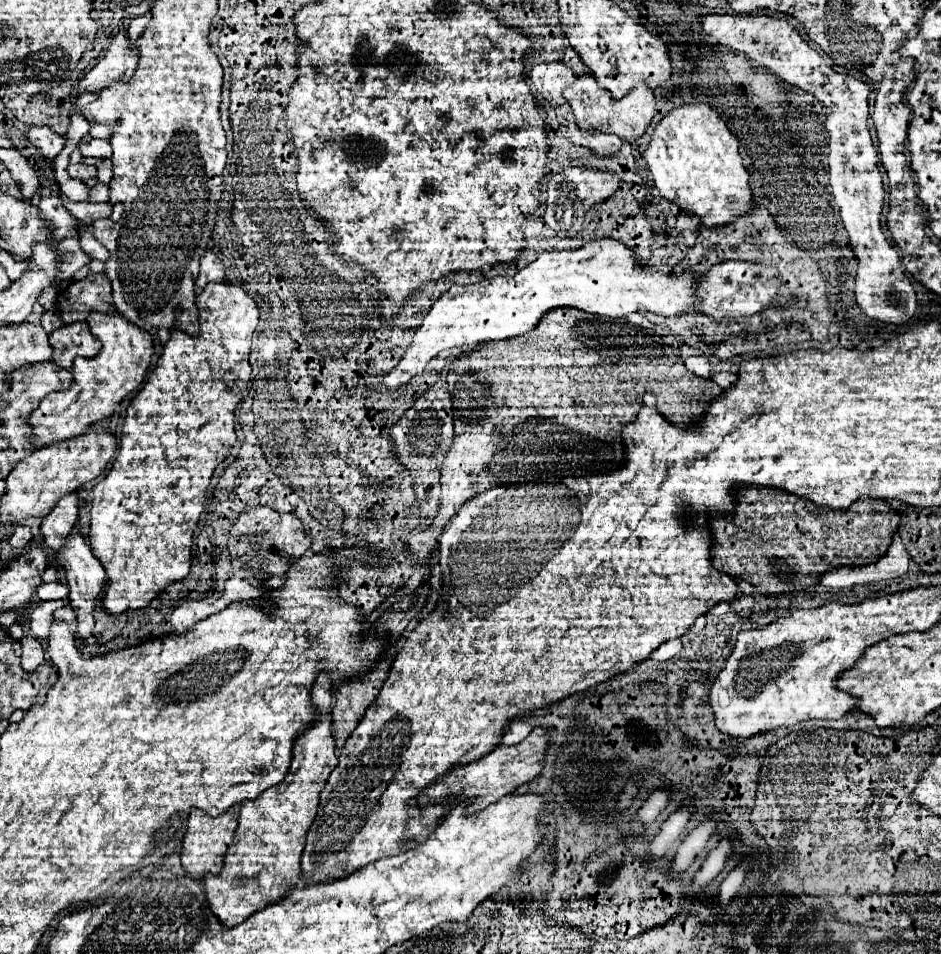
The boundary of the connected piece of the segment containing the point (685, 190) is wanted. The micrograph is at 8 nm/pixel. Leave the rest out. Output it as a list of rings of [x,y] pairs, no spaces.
[[[686,104],[662,118],[644,158],[660,196],[674,202],[682,212],[698,216],[706,228],[728,226],[754,208],[738,140],[706,104]]]

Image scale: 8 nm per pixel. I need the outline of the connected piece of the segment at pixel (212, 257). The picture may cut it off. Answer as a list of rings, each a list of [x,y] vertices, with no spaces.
[[[208,250],[206,256],[200,260],[200,276],[196,280],[196,288],[202,290],[208,282],[222,282],[224,280],[224,266],[218,256]]]

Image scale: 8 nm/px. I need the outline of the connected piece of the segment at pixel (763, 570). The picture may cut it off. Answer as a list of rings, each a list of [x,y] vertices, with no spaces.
[[[734,486],[734,488],[732,488],[732,496],[734,496],[734,500],[736,500],[736,508],[734,508],[732,512],[726,512],[726,514],[724,514],[724,512],[718,512],[718,510],[710,510],[710,512],[708,512],[708,530],[710,530],[710,534],[712,534],[710,560],[714,562],[714,568],[716,568],[716,570],[720,570],[720,572],[724,572],[724,574],[730,574],[730,576],[734,576],[734,578],[740,578],[740,580],[744,580],[744,582],[750,582],[750,584],[756,586],[762,594],[792,594],[792,592],[800,592],[800,590],[804,590],[804,588],[808,588],[808,586],[816,586],[818,580],[820,580],[820,576],[828,570],[828,566],[830,566],[830,568],[838,568],[838,566],[866,566],[866,564],[876,562],[880,556],[884,556],[884,552],[886,552],[888,546],[890,546],[890,540],[888,540],[888,538],[880,538],[878,524],[876,524],[876,528],[872,528],[872,526],[862,526],[862,524],[858,524],[856,520],[850,520],[850,516],[846,516],[845,518],[847,511],[859,515],[862,514],[862,506],[864,506],[862,500],[866,500],[866,498],[858,499],[847,510],[836,510],[817,506],[813,502],[810,502],[810,500],[806,500],[806,498],[798,498],[798,496],[794,496],[794,494],[788,494],[788,492],[778,490],[778,488],[768,488],[768,486]]]

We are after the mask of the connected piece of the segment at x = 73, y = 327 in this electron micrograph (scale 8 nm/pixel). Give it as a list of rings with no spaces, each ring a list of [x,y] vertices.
[[[76,322],[54,330],[50,334],[50,346],[54,350],[52,362],[66,370],[72,368],[76,356],[94,356],[94,352],[98,352],[98,340],[90,336],[86,322]]]

